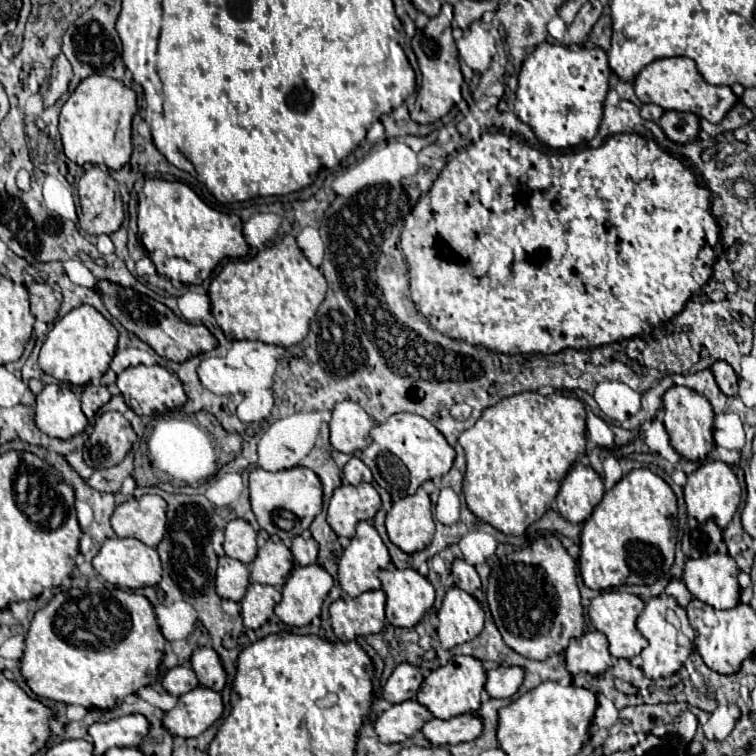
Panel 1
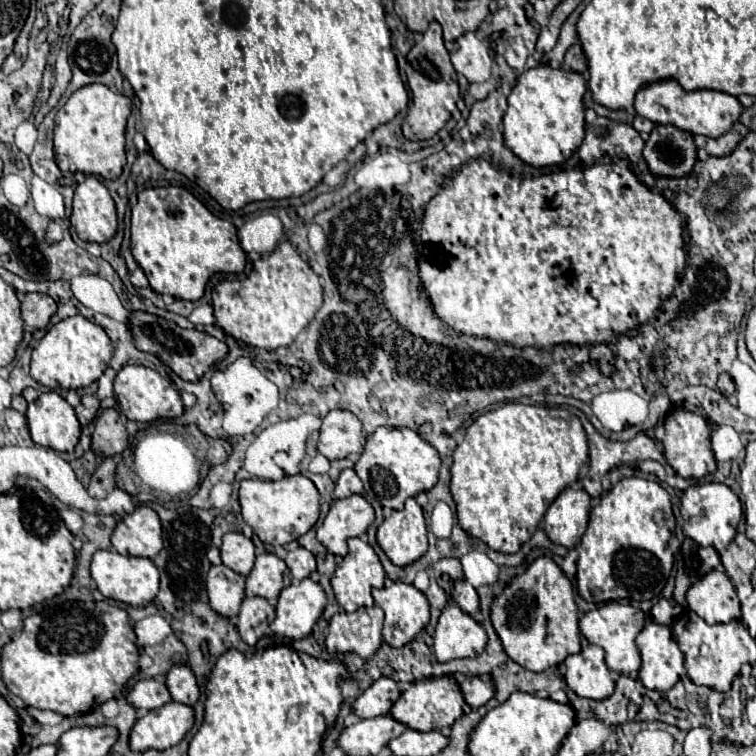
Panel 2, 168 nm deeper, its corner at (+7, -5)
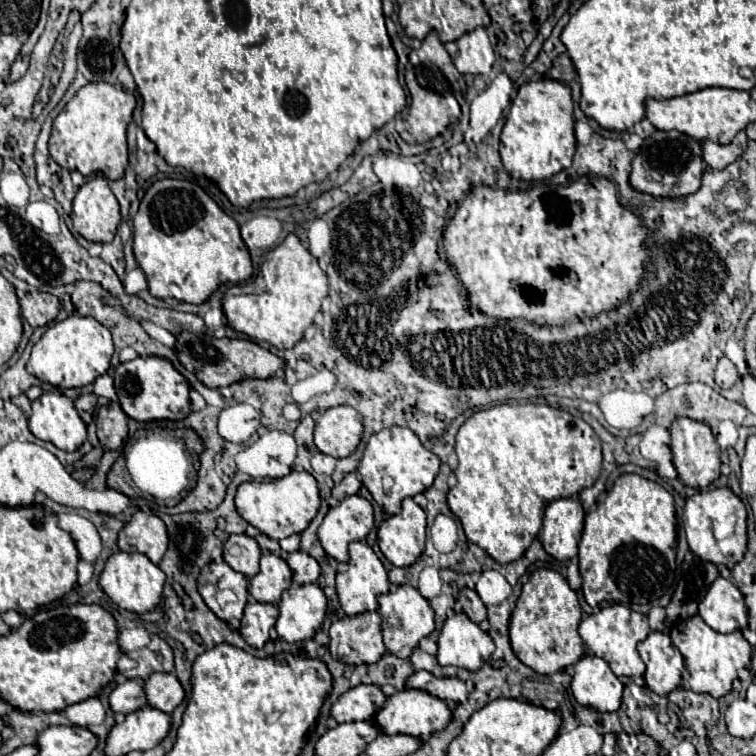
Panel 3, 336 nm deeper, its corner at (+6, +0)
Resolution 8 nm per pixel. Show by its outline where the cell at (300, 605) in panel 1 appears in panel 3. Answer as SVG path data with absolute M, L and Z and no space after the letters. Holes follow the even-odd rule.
M318 584L294 586L282 592L276 632L286 642L314 638L326 616L326 596Z

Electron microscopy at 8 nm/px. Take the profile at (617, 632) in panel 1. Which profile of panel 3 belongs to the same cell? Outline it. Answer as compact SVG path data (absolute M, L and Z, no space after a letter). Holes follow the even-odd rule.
M612 604L612 606L606 606L602 608L598 614L590 614L586 616L582 622L580 622L580 638L584 640L586 648L608 662L608 666L612 668L612 672L616 676L626 676L626 678L632 678L632 676L640 676L644 674L646 666L642 664L642 658L638 656L638 650L636 646L646 640L646 636L650 634L650 626L648 626L648 618L644 614L638 614L634 610L630 610L628 606L624 604Z

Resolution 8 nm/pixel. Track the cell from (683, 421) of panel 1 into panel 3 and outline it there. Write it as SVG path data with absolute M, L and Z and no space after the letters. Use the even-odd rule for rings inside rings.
M678 418L670 426L672 436L672 458L678 470L680 480L690 488L706 488L716 478L720 478L720 446L716 444L710 428L704 422L696 422L690 418Z

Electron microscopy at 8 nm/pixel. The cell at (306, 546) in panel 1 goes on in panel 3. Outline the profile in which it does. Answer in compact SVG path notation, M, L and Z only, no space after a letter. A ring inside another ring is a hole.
M292 552L288 556L288 566L292 570L294 584L314 584L320 578L318 562L304 552Z

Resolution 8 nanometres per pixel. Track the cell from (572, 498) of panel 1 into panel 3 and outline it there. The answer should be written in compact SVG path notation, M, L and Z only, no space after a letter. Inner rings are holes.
M560 498L548 504L540 542L556 560L570 560L578 554L578 542L584 528L584 510L576 498Z

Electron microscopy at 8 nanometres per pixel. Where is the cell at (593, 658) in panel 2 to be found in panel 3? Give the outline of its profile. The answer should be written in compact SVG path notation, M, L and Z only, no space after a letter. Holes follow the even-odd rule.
M586 654L578 660L572 678L572 694L582 706L598 712L616 712L622 704L622 690L624 684L602 658Z

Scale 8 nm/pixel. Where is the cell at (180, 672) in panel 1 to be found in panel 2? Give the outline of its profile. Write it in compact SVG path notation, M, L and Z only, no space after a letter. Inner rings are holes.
M141 679L129 691L129 701L137 709L157 709L171 699L167 685L161 679Z

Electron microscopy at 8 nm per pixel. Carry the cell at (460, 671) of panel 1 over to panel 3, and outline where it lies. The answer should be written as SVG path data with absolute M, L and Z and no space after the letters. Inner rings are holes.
M402 690L396 692L386 700L386 704L376 712L374 724L380 728L384 734L408 734L408 736L430 736L434 732L440 732L448 726L452 712L448 710L444 700L438 700L436 696L430 696L428 692L418 692L418 690Z

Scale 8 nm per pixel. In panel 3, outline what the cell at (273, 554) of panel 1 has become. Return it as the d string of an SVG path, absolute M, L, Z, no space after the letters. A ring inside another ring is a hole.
M266 552L260 558L260 572L250 580L250 596L256 602L278 604L280 596L292 584L290 566L276 554Z

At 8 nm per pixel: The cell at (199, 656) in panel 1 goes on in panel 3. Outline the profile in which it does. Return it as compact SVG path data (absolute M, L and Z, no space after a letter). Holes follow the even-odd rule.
M164 672L150 674L144 680L144 692L148 706L158 708L166 714L170 714L184 700L184 690L174 674L164 674Z

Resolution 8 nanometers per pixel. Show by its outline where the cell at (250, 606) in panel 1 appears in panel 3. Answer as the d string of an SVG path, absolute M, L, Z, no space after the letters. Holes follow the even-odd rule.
M260 602L246 604L240 628L242 638L254 648L262 648L270 640L270 628L274 626L276 618L278 608L274 604L260 604Z

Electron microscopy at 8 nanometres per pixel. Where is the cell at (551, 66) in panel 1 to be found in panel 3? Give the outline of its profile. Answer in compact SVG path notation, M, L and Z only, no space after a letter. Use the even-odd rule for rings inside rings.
M536 80L520 86L500 134L504 170L518 180L546 180L560 170L570 168L574 152L576 138L570 88L556 80Z

